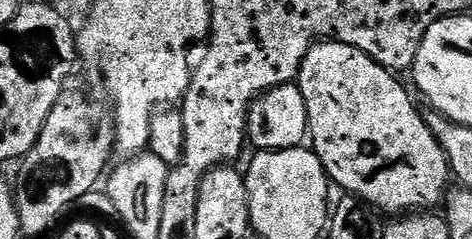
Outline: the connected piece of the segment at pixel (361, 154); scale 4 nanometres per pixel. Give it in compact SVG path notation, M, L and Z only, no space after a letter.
M316 41L311 44L297 80L301 97L305 97L305 109L309 113L309 143L327 170L328 180L334 186L336 183L344 187L348 196L370 203L376 212L387 217L438 208L435 206L438 203L440 206L446 200L452 186L450 183L453 183L445 149L441 149L437 137L433 137L421 111L419 115L410 93L395 79L398 78L392 72L353 45Z

